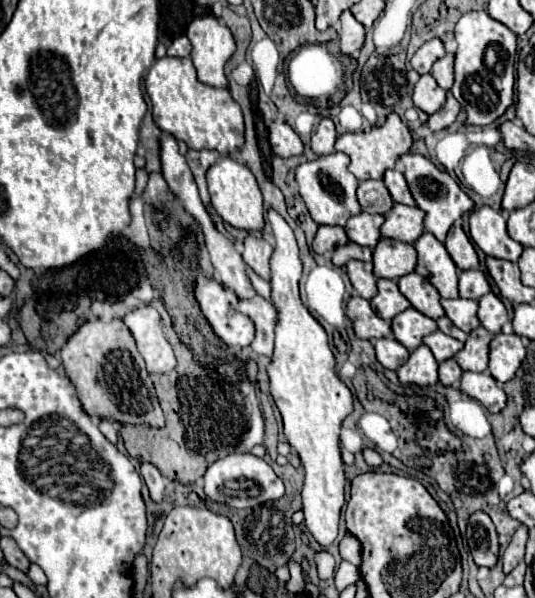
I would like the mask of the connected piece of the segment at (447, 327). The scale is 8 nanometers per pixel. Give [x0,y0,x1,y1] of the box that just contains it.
[437,317,467,339]

